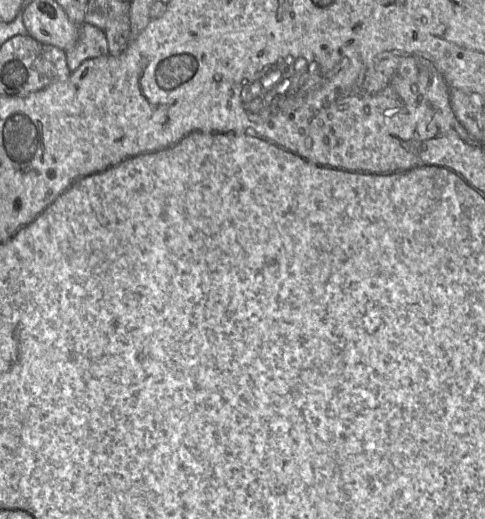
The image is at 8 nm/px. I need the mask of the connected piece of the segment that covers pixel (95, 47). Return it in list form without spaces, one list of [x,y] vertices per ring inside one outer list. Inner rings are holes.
[[[84,22],[79,25],[77,42],[65,53],[67,66],[71,72],[75,71],[87,59],[109,55],[105,32]]]

